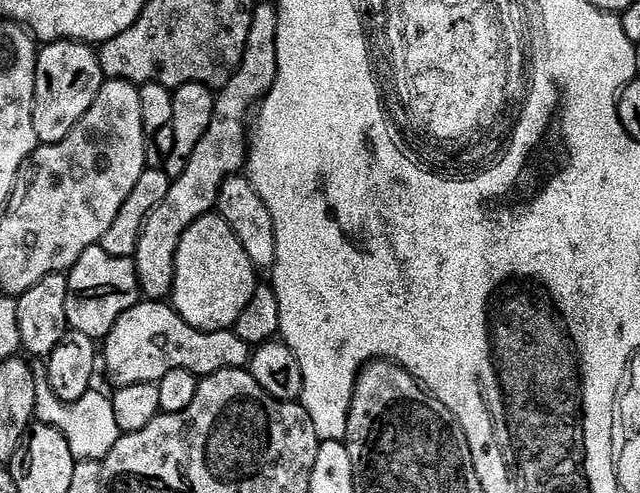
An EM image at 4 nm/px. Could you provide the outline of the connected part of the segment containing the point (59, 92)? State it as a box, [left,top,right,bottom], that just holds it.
[33,47,105,145]

